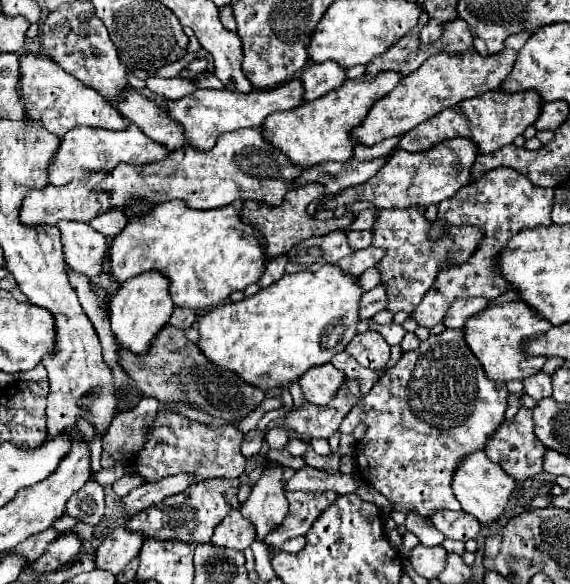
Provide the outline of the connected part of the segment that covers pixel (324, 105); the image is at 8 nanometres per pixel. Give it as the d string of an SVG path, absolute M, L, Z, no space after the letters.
M379 72L377 76L361 76L357 80L345 80L337 90L311 100L303 102L301 106L289 110L289 112L273 112L265 120L265 136L269 136L269 142L273 142L283 154L289 156L289 160L301 168L309 168L315 164L323 164L327 160L349 160L353 158L355 138L353 128L357 128L371 106L389 94L399 82L403 80L403 74L399 72Z

